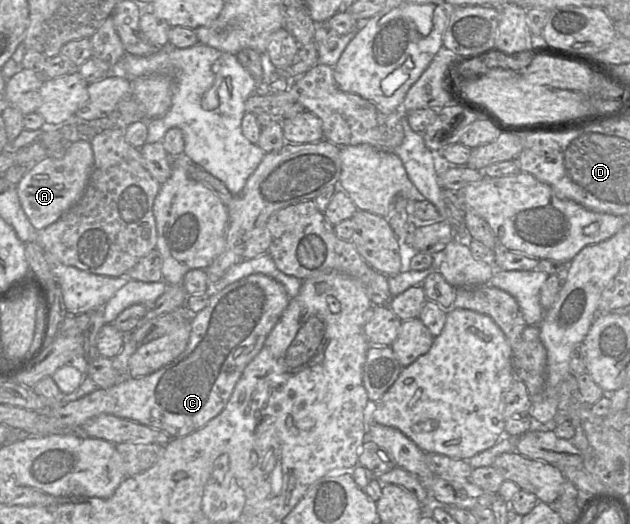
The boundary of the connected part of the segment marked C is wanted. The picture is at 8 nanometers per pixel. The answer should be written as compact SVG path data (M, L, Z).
M259 273L210 294L208 305L192 316L186 349L172 362L147 376L123 378L110 388L98 388L76 400L66 397L66 402L60 408L47 411L49 416L61 426L82 427L86 421L100 414L111 414L162 430L171 438L184 437L205 426L225 408L246 366L260 352L290 302L282 284Z

